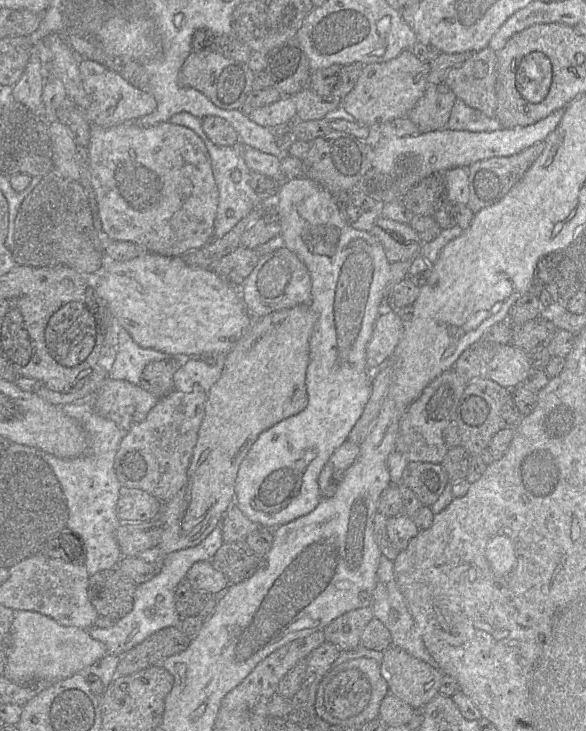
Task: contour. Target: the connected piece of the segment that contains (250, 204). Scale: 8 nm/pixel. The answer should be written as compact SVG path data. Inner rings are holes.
M188 112L173 115L172 124L187 127L193 130L204 142L209 153L213 176L219 191L217 214L214 221L213 239L218 239L229 232L243 217L260 204L260 196L250 186L251 170L247 167L241 154L241 143L231 147L215 145L202 129L201 119Z

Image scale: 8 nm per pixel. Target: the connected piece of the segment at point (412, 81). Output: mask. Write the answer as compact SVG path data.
M408 49L387 62L364 65L354 88L342 99L341 107L359 124L368 127L396 118L407 118L429 85L429 63L420 61Z

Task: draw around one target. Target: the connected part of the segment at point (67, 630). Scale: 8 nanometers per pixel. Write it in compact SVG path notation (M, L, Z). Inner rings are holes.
M16 610L10 627L10 651L4 670L6 678L18 684L34 680L56 682L86 669L107 655L105 645L93 639L87 629L65 626L54 619L35 611Z

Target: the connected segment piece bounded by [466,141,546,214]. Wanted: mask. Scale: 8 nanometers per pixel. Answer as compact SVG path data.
M545 141L539 142L524 151L506 157L492 157L477 161L468 168L469 200L467 206L476 214L481 209L499 202L518 183L534 161L542 154L546 147Z

